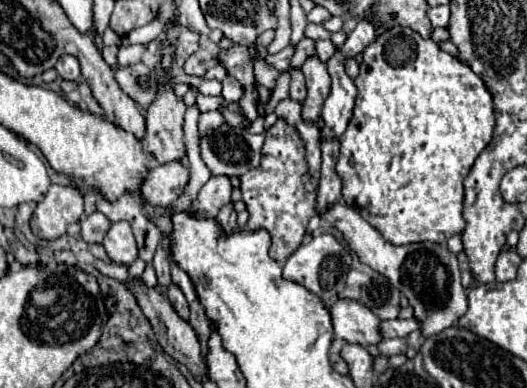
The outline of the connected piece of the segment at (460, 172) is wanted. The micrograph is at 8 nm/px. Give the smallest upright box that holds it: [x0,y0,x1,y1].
[336,26,496,244]

